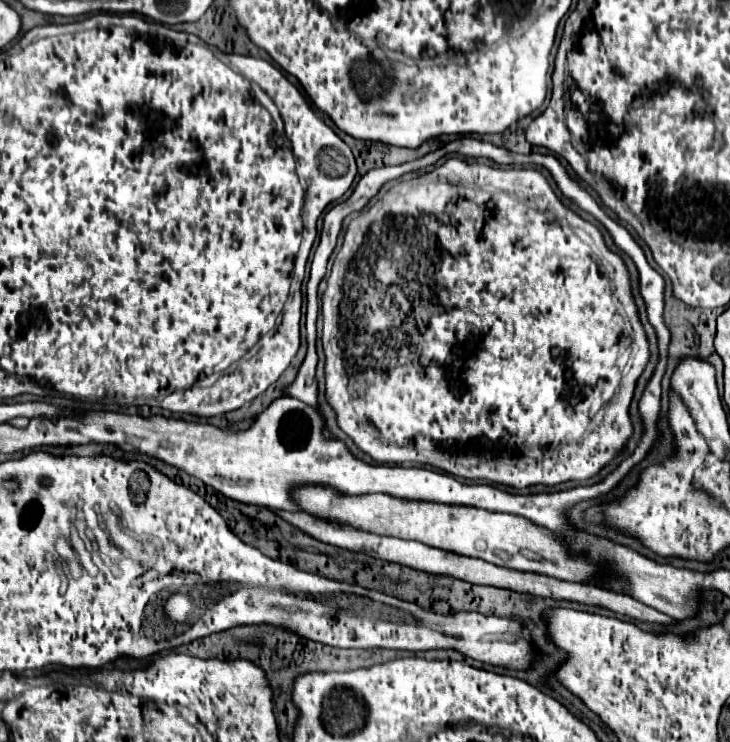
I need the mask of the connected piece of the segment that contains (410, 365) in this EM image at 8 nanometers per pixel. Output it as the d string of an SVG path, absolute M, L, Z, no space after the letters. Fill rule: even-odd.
M449 158L444 164L436 167L433 172L426 172L409 180L409 182L397 182L393 188L389 188L385 192L383 198L379 198L369 210L363 210L359 212L357 218L351 220L347 232L345 232L345 240L343 240L343 246L341 250L337 252L335 260L333 260L333 270L327 278L327 288L323 292L323 352L325 352L325 392L327 392L327 402L329 406L335 410L335 416L337 416L337 424L339 428L355 442L355 446L359 450L363 450L365 454L369 454L375 462L383 462L383 464L403 464L403 462L417 462L421 466L431 466L431 468L437 468L441 472L447 472L447 474L453 474L453 476L461 476L461 478L467 478L467 480L487 480L487 482L495 482L495 484L503 484L503 486L511 486L511 488L527 488L527 486L535 486L535 484L543 484L543 486L557 486L557 484L563 484L563 482L581 482L581 480L591 480L593 476L597 476L607 464L611 464L627 446L629 438L633 436L633 422L631 422L631 416L629 416L629 404L633 400L633 394L635 394L635 386L637 386L637 380L639 376L645 372L647 368L647 362L651 358L651 350L649 350L649 340L647 340L647 332L639 320L639 310L637 310L637 304L635 304L635 298L633 298L633 292L631 292L631 276L629 276L629 270L623 262L621 256L613 256L611 250L607 250L605 246L605 240L599 229L597 223L587 222L579 216L571 208L567 208L559 198L557 194L553 192L551 184L547 182L547 178L542 175L539 169L534 168L513 168L505 169L501 167L494 167L479 162L468 163L465 160L455 158ZM479 216L483 216L483 234L477 232L479 228ZM399 260L399 268L395 266L395 270L399 270L399 278L395 282L389 282L389 284L383 284L379 278L377 278L377 268L379 264L383 262L397 262ZM433 424L439 426L439 430L435 432L435 436L429 436L425 444L417 444L417 436L425 434ZM439 438L443 442L447 442L447 448L449 452L443 452L443 454L425 454L429 450L433 450L433 440Z

